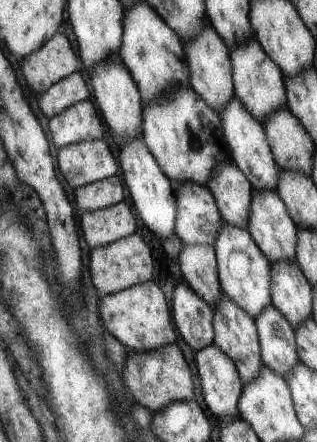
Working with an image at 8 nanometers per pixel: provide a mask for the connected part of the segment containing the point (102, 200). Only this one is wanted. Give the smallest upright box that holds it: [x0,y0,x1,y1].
[75,175,124,212]

